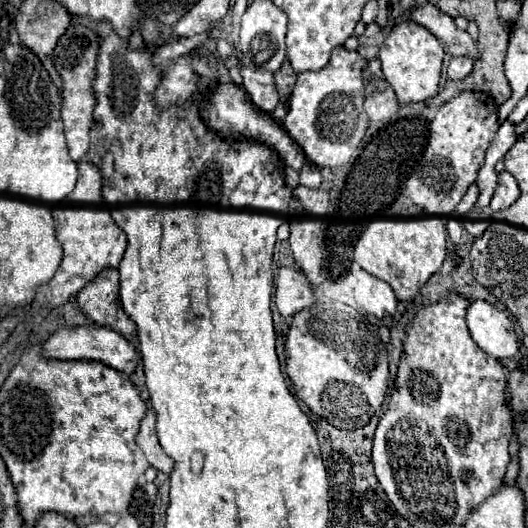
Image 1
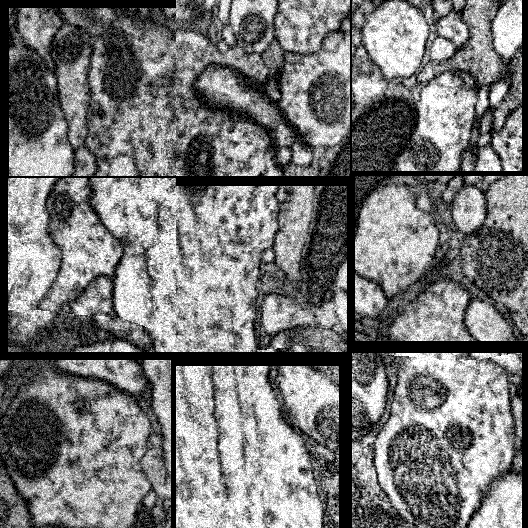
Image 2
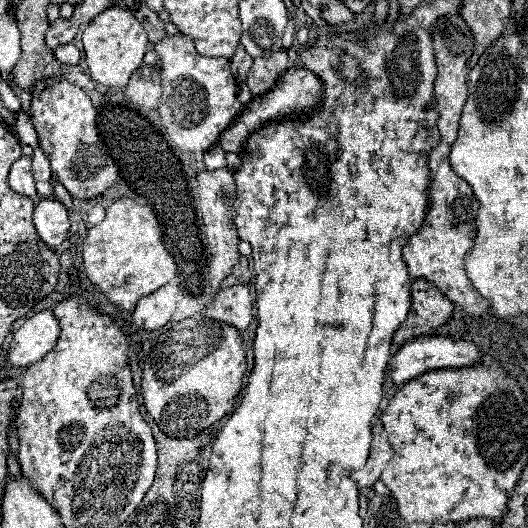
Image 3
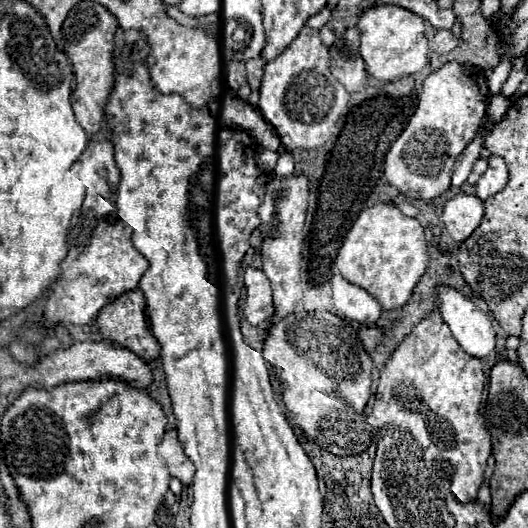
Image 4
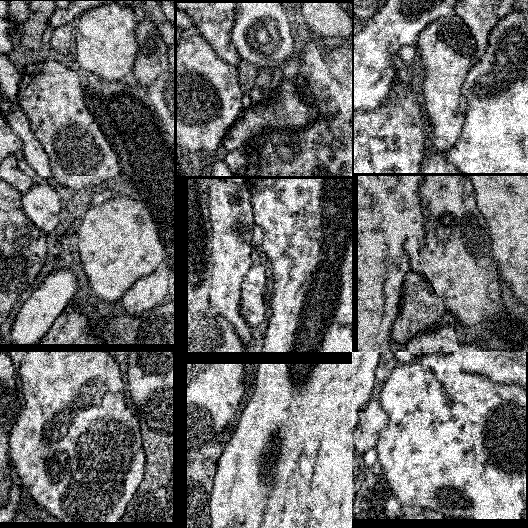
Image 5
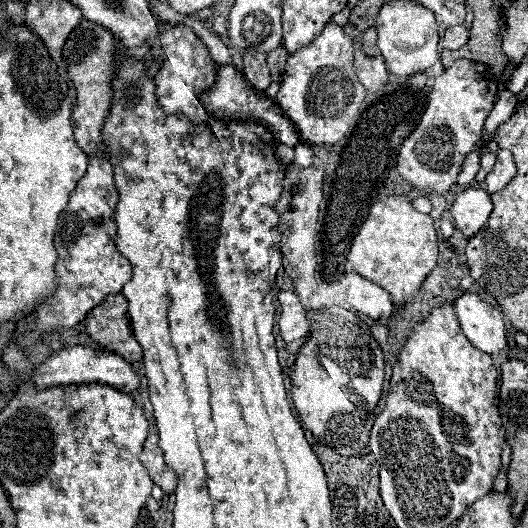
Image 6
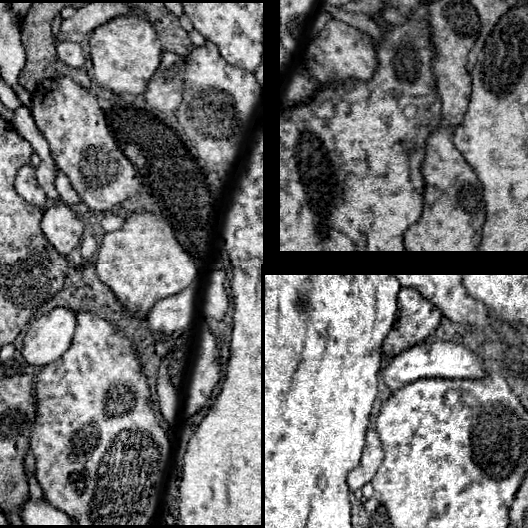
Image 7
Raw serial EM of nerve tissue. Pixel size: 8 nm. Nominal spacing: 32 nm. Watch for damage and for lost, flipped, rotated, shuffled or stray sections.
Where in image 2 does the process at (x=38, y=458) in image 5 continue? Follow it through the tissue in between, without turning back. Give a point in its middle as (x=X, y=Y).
(x=450, y=435)

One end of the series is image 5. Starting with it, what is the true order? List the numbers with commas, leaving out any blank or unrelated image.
5, 4, 6, 7, 1, 3, 2

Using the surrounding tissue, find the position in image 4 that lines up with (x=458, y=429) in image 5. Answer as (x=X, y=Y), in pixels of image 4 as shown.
(x=86, y=456)

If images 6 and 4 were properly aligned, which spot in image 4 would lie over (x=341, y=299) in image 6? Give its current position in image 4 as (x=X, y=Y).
(x=326, y=303)

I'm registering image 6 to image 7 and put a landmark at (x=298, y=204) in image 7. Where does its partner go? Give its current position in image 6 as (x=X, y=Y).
(x=225, y=237)

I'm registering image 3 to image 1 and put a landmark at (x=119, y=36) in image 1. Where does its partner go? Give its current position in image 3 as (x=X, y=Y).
(x=407, y=23)

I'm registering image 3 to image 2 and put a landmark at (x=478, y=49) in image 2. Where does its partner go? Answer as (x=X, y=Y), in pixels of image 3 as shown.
(x=32, y=57)

